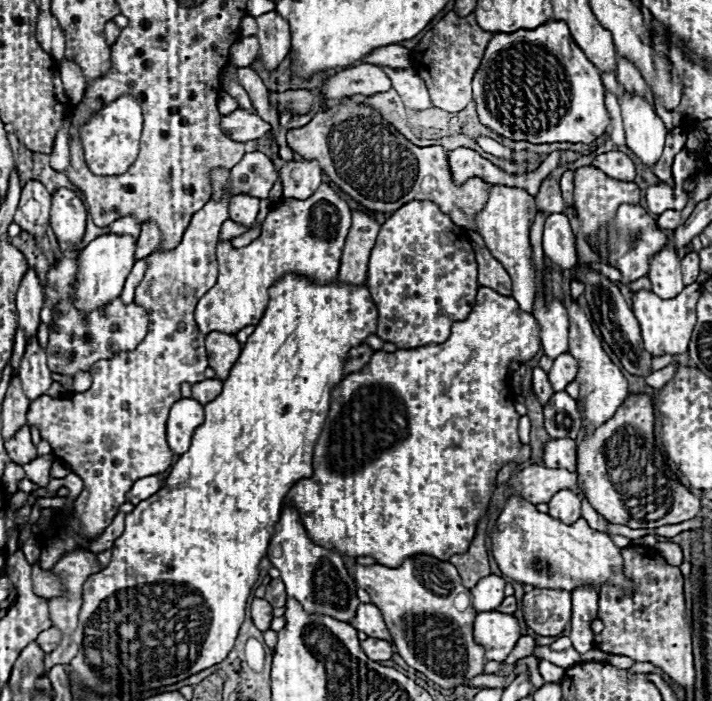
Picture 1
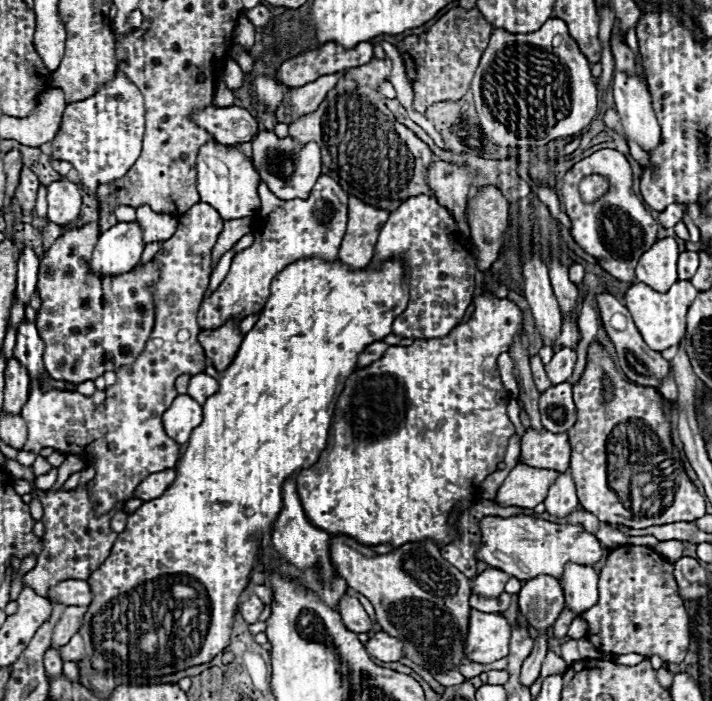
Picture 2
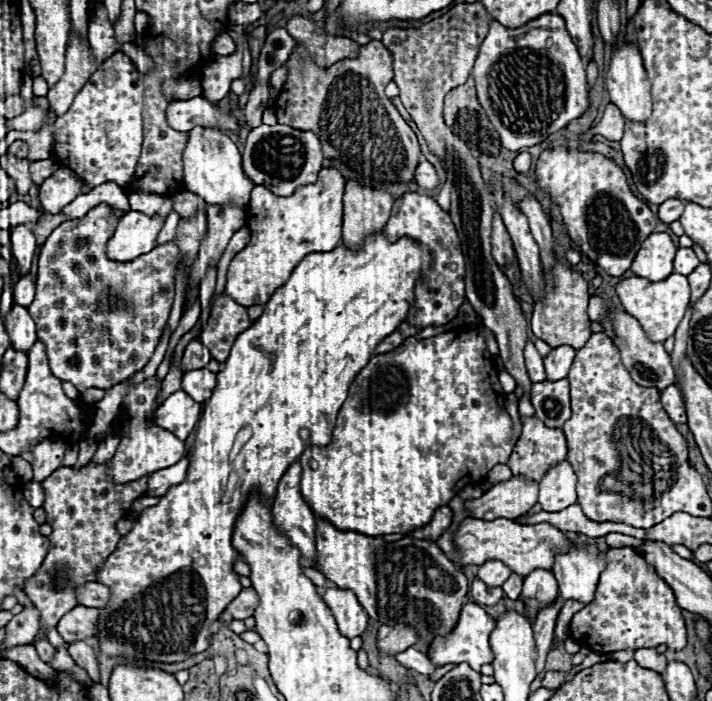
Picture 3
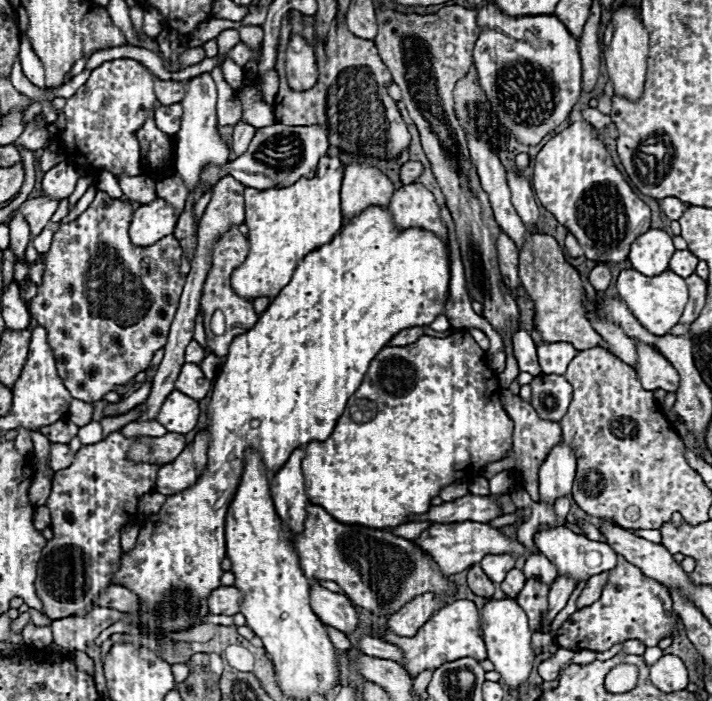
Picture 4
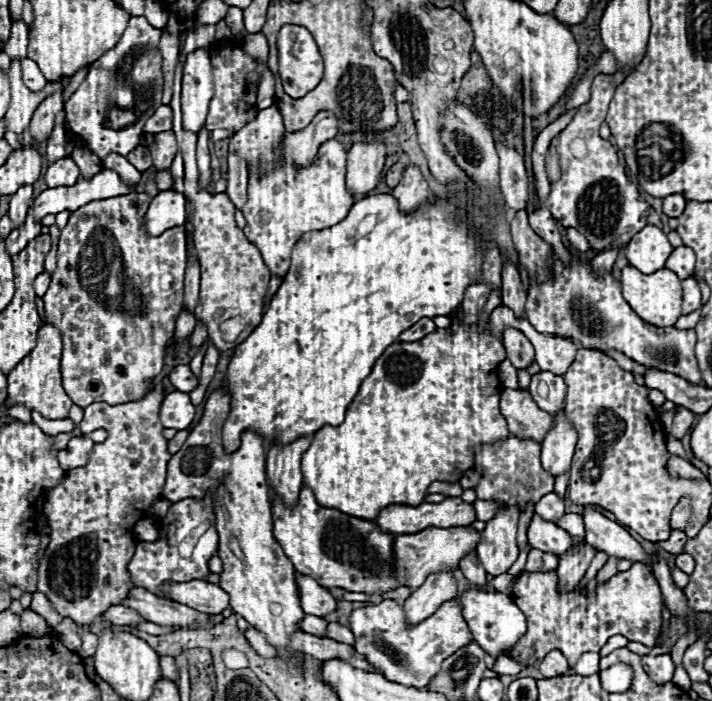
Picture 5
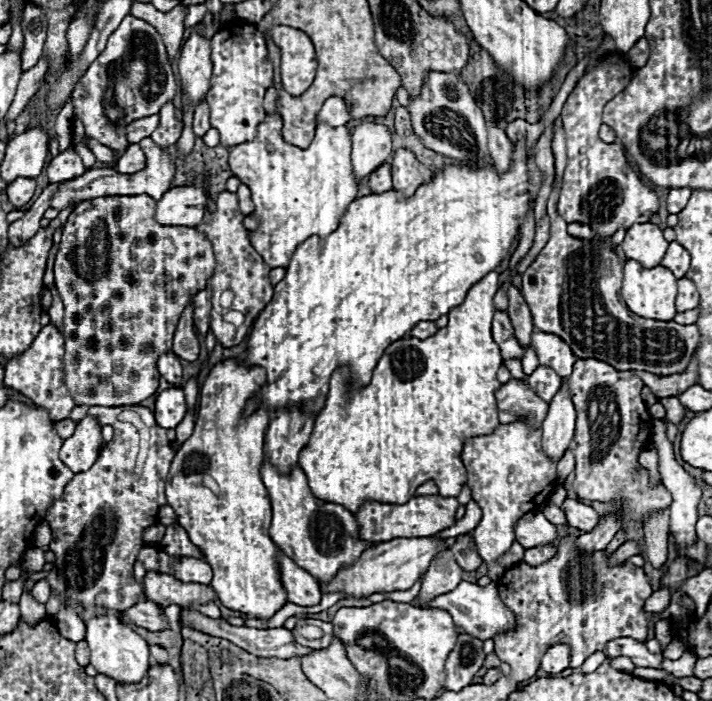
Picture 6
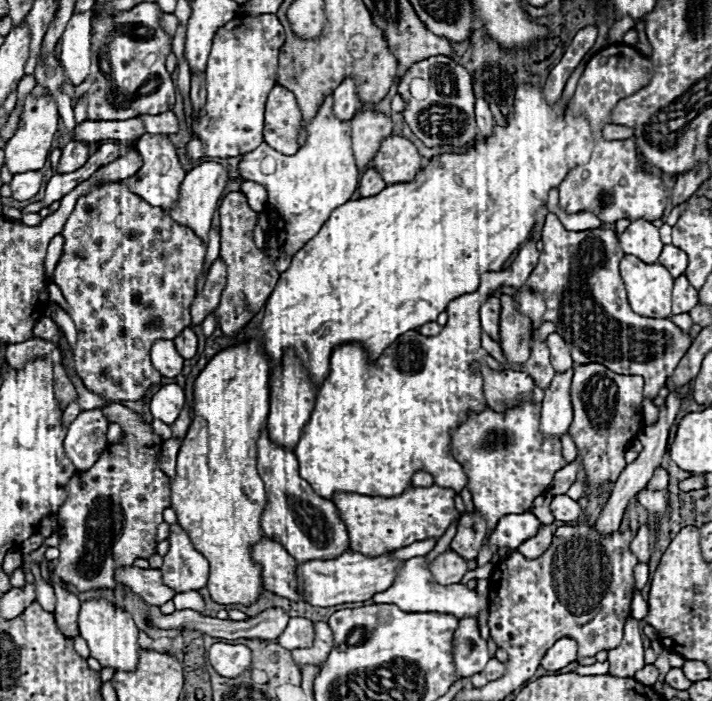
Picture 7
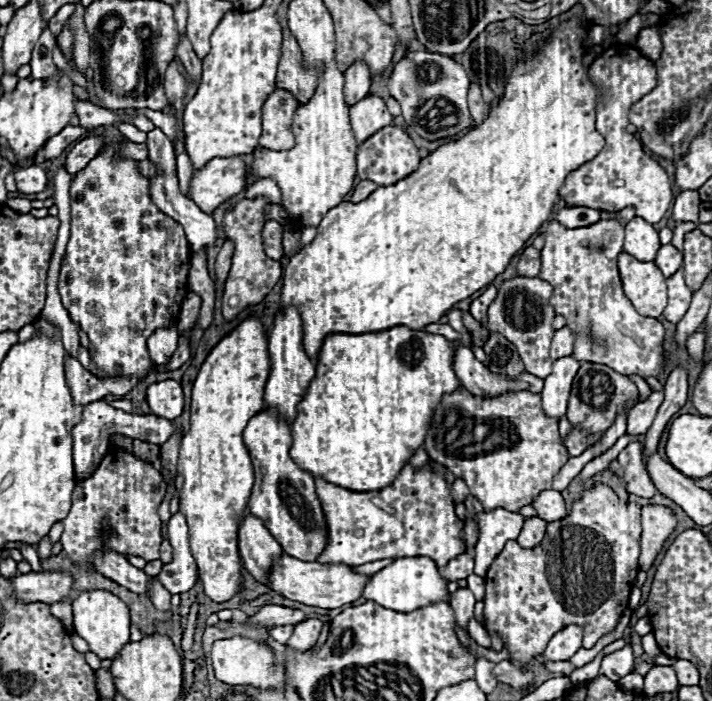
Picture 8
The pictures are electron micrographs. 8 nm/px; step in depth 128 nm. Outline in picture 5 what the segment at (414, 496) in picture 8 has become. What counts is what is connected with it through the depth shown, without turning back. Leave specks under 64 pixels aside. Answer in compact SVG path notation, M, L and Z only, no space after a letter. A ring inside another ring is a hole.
M446 498L438 504L424 502L420 506L388 506L384 508L378 518L374 520L384 532L390 534L414 534L422 528L428 528L430 524L438 524L440 528L454 528L454 524L472 524L476 522L476 512L472 504L466 504L462 498Z

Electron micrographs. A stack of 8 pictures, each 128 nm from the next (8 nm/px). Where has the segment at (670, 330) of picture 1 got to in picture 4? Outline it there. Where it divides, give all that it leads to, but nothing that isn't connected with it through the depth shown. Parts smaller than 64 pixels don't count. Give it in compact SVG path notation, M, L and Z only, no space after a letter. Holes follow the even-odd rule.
M622 270L618 276L618 282L616 282L616 288L618 288L620 300L638 318L638 322L654 336L664 336L670 332L672 326L678 324L682 310L686 306L686 300L688 300L688 286L686 286L684 278L680 278L678 274L674 274L670 270L666 270L658 276L644 276L636 270Z

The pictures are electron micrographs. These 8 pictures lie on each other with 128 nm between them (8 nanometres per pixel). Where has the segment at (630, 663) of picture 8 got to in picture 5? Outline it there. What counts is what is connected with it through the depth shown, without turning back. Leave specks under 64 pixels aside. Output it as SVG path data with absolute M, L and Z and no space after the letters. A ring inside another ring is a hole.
M612 636L608 642L606 642L606 646L600 650L600 656L608 656L610 652L614 652L614 650L618 650L618 648L624 648L628 644L628 640L624 638L624 636ZM660 654L660 656L642 656L642 666L648 672L648 676L656 684L666 684L672 682L674 676L674 662L670 654Z

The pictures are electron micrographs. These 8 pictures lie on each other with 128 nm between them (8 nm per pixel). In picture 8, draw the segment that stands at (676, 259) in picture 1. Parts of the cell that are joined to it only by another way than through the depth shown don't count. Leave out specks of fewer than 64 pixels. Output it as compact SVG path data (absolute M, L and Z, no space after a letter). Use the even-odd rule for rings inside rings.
M636 216L632 222L626 224L626 238L624 238L626 254L642 262L652 262L656 258L658 248L660 248L658 230L650 222Z

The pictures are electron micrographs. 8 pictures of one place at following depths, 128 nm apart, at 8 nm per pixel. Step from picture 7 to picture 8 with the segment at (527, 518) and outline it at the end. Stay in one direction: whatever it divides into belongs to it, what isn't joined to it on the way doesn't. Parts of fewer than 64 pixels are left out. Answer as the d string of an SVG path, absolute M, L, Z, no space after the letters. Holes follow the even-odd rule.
M496 508L492 512L482 512L476 516L480 526L478 544L474 548L474 574L486 576L492 560L502 552L506 542L518 540L524 528L524 516L518 512L508 512L504 508Z

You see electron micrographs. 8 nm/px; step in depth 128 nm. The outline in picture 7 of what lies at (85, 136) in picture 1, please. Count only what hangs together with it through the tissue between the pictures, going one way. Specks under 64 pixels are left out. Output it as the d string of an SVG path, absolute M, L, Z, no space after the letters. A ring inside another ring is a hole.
M142 2L138 6L134 6L130 12L120 12L116 16L104 16L102 12L98 12L92 20L92 72L90 72L90 88L88 88L88 118L90 120L126 120L130 116L142 116L142 114L162 114L162 112L168 112L172 110L174 106L174 82L172 82L172 74L166 70L164 62L166 62L166 56L170 52L170 38L168 34L160 28L160 20L158 16L162 16L162 10L158 8L156 2Z

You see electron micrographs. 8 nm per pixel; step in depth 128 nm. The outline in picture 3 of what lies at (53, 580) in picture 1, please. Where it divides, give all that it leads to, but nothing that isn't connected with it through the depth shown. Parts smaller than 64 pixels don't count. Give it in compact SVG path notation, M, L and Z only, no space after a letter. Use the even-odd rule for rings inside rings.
M86 582L76 588L76 598L82 606L102 608L102 604L106 604L106 600L110 598L110 590L98 582Z

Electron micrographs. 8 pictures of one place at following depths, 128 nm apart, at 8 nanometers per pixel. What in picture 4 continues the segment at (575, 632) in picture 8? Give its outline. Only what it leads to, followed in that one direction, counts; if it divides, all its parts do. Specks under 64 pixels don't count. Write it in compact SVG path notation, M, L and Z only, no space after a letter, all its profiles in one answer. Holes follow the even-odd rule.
M560 648L550 660L542 662L542 664L538 666L538 672L540 672L540 676L544 678L544 682L552 682L552 680L556 680L556 678L560 676L560 672L570 664L572 656L574 656L572 650Z

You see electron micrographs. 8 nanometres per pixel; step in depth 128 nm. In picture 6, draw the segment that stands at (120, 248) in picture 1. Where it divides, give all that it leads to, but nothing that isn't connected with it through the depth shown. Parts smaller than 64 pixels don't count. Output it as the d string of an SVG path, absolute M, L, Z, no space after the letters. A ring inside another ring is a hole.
M204 174L204 180L196 180L194 184L170 188L170 190L158 200L158 206L156 206L156 222L162 224L162 226L188 226L188 228L198 226L200 220L202 220L202 212L206 210L206 204L208 204L206 188L202 188L204 182L206 182L206 174Z

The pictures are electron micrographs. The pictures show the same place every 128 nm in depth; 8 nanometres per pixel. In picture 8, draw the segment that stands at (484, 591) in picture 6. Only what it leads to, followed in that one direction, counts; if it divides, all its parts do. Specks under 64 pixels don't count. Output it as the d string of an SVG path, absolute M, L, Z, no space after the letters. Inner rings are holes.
M414 556L414 558L398 558L390 566L382 568L372 576L372 580L366 584L364 594L366 600L372 600L384 608L392 608L398 612L414 612L426 606L432 606L434 602L446 602L450 604L452 594L448 592L448 582L440 578L438 566L428 556Z

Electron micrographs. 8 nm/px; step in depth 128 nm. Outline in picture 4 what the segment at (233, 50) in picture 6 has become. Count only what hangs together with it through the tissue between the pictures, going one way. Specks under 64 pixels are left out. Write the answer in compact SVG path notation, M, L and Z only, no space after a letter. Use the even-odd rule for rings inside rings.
M230 58L222 64L222 74L224 74L224 80L234 88L238 90L242 86L242 80L244 80L244 68L234 64Z

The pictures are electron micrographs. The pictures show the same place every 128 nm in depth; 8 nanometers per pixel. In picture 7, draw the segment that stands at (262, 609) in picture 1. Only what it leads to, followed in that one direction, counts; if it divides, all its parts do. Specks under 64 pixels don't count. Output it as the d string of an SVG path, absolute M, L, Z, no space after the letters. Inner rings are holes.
M118 568L116 580L128 586L134 594L142 596L150 606L162 606L176 596L176 592L172 588L166 588L166 584L162 582L162 572L158 572L158 568Z

